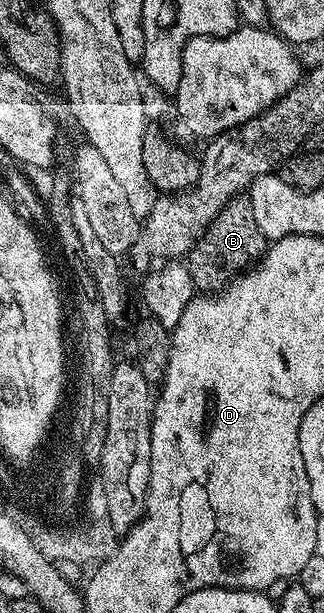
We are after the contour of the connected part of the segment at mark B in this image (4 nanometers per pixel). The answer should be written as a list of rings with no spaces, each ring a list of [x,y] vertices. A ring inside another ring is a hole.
[[[246,193],[239,194],[213,220],[213,224],[199,240],[199,245],[191,251],[186,263],[191,279],[199,292],[219,292],[228,286],[244,270],[256,265],[267,250],[269,240],[257,228],[253,220],[253,204]]]

